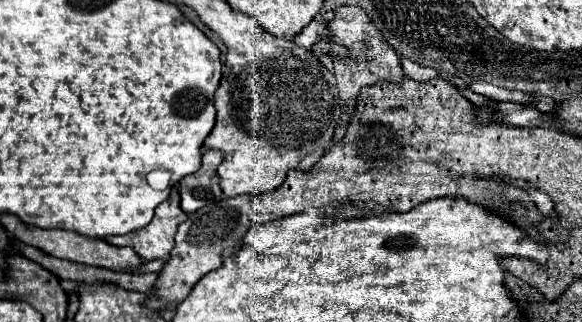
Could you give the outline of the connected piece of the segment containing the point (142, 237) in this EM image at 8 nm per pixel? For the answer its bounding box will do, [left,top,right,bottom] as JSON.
[106,187,188,261]

